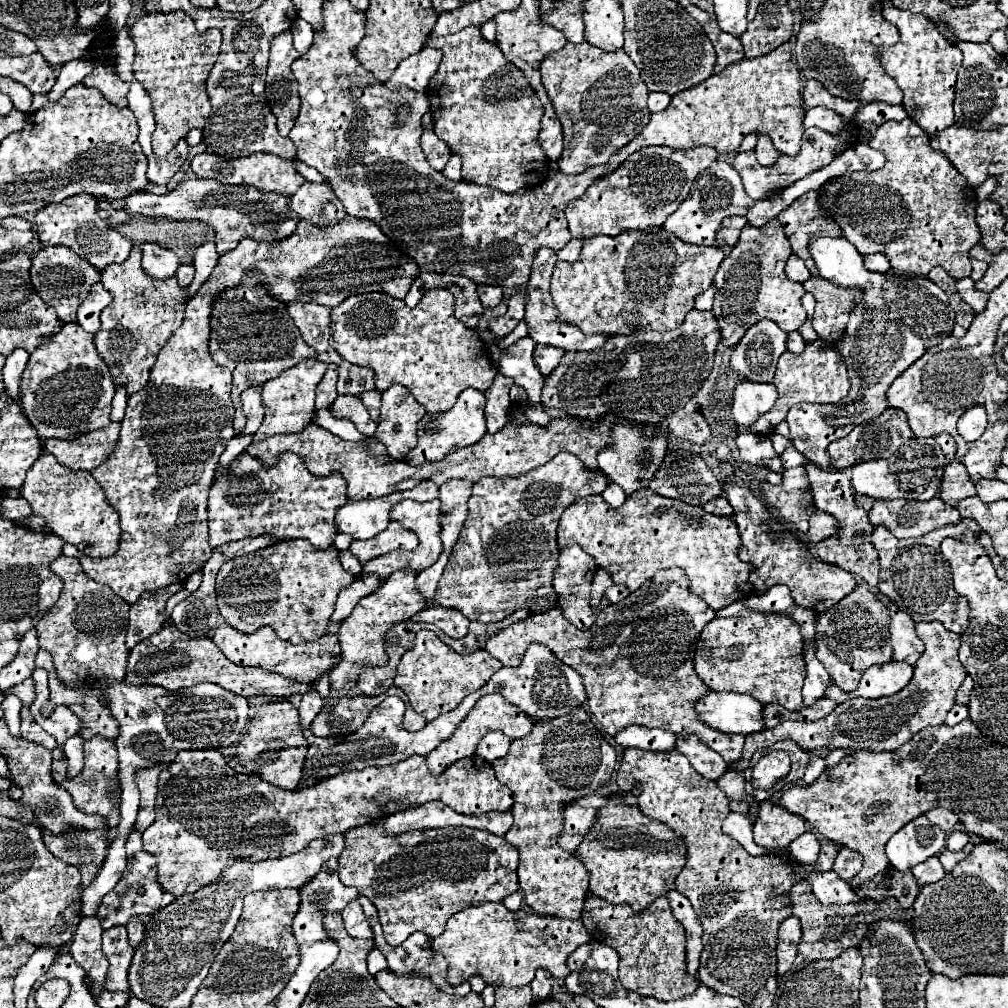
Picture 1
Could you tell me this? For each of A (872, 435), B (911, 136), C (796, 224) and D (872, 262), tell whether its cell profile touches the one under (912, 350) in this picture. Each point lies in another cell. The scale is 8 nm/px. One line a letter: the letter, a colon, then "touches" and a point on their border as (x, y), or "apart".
A: touches (848, 434)
B: touches (852, 244)
C: touches (818, 237)
D: touches (873, 270)

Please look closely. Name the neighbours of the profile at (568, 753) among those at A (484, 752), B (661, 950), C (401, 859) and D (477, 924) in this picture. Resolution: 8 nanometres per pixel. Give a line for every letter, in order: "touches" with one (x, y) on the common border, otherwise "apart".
A: touches (503, 756)
B: touches (583, 905)
C: touches (517, 862)
D: touches (555, 916)

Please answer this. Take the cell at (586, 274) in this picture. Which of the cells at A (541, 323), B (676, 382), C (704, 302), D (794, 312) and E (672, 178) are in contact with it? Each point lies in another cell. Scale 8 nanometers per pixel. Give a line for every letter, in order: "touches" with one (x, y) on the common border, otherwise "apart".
A: touches (559, 312)
B: touches (653, 330)
C: touches (698, 295)
D: touches (717, 270)
E: touches (622, 232)

